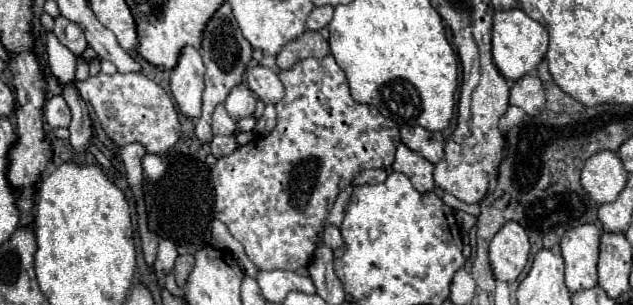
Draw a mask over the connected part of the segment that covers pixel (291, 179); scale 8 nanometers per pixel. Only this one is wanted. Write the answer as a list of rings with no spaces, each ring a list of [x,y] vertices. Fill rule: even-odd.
[[[331,55],[323,57],[323,59],[305,59],[299,61],[295,67],[279,71],[279,79],[285,87],[285,97],[275,105],[277,109],[277,125],[275,129],[267,135],[267,137],[259,137],[249,141],[247,145],[239,147],[237,151],[233,151],[227,157],[217,159],[215,167],[211,169],[211,177],[213,177],[213,187],[215,187],[215,217],[219,221],[223,221],[229,229],[229,233],[245,247],[247,257],[257,265],[257,269],[289,269],[289,271],[301,271],[309,265],[313,251],[315,251],[315,243],[317,243],[317,233],[321,231],[321,225],[325,221],[325,217],[329,215],[329,209],[333,207],[337,195],[351,185],[351,181],[355,179],[355,175],[359,175],[365,169],[389,169],[393,165],[395,159],[395,147],[399,145],[399,129],[393,123],[393,119],[383,117],[375,107],[365,105],[365,103],[357,103],[351,93],[349,93],[349,83],[345,79],[345,73],[339,69],[339,65],[335,63],[335,59]]]

